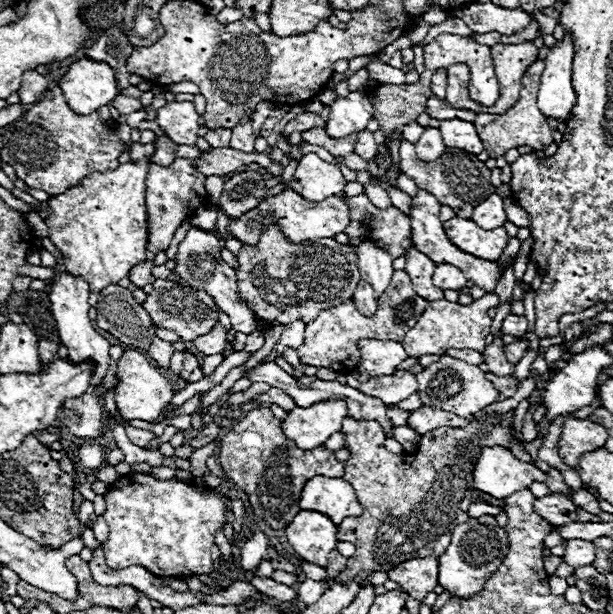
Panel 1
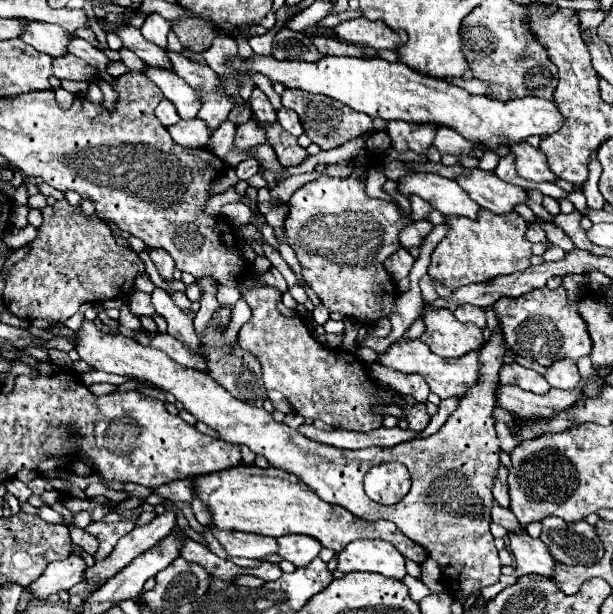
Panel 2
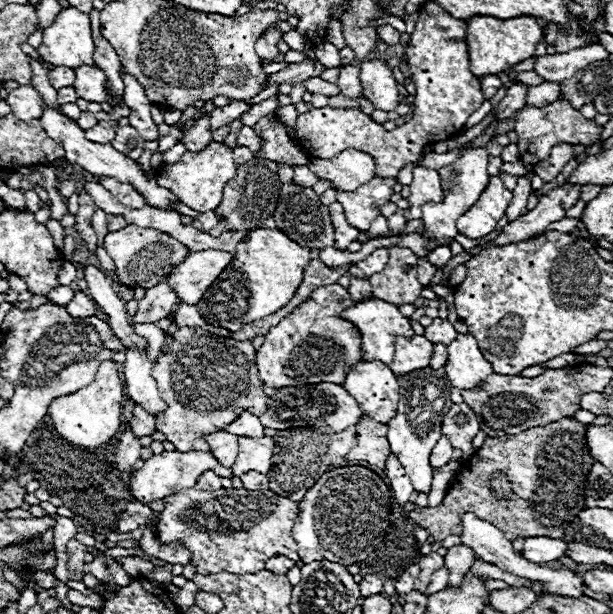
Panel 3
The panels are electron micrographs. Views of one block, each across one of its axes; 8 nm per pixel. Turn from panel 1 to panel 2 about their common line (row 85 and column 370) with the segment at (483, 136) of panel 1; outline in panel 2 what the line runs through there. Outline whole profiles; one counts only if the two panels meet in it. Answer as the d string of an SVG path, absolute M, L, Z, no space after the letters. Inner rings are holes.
M234 466L222 472L212 472L204 476L190 478L194 496L212 512L210 528L218 530L236 530L236 532L254 532L262 536L286 536L286 534L308 534L316 538L324 548L342 552L354 540L372 540L382 538L398 548L398 552L418 564L426 560L424 550L410 542L396 524L386 520L366 522L352 516L348 510L328 504L318 498L304 482L294 474L288 474L278 468L262 470L258 466Z

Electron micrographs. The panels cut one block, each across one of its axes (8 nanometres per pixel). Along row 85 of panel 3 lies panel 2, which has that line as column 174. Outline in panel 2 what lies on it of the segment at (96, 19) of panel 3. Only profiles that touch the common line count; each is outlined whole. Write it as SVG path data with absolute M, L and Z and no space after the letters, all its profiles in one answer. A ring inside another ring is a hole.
M162 100L162 102L158 104L156 116L158 116L158 120L160 120L164 126L172 126L172 124L176 124L176 122L180 120L180 116L176 114L176 108L174 108L172 102L168 102L168 100Z

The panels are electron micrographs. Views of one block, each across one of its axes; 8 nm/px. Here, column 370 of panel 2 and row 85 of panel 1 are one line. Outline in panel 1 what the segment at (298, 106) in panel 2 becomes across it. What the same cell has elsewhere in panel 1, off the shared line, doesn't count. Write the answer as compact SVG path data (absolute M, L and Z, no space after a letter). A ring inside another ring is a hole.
M118 26L102 30L100 36L92 42L92 46L84 50L84 54L90 60L106 62L114 70L118 88L130 86L130 82L128 82L130 72L126 70L126 60L132 52L134 52L134 48L128 44L128 38L122 34L122 30Z

